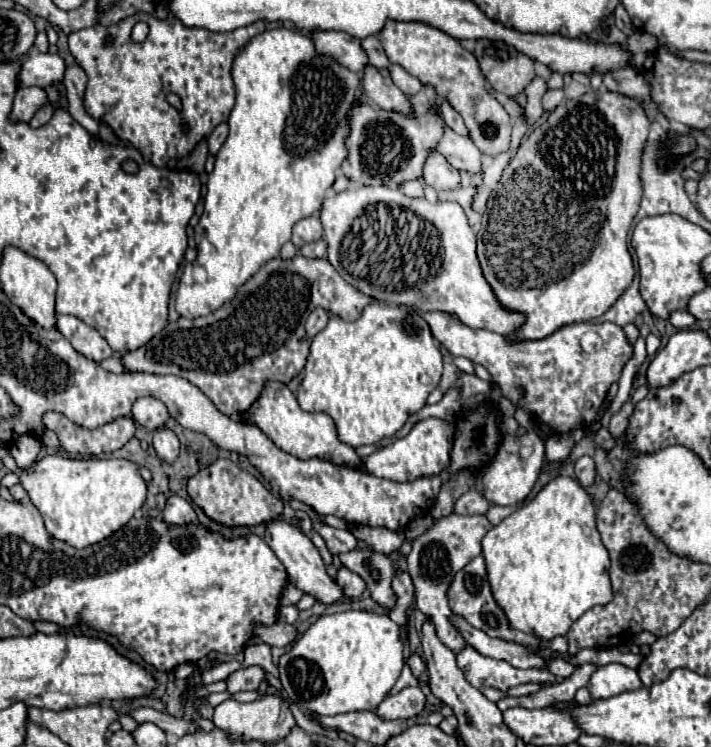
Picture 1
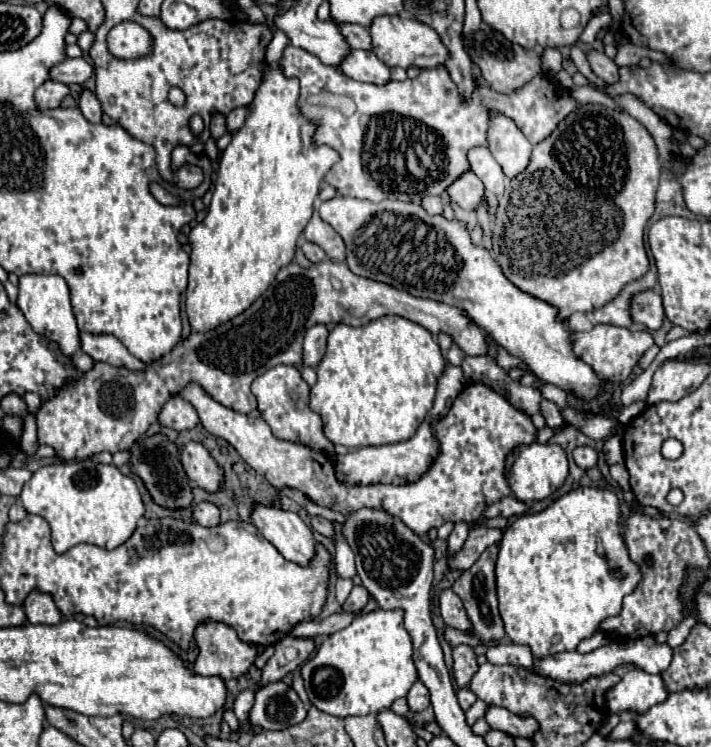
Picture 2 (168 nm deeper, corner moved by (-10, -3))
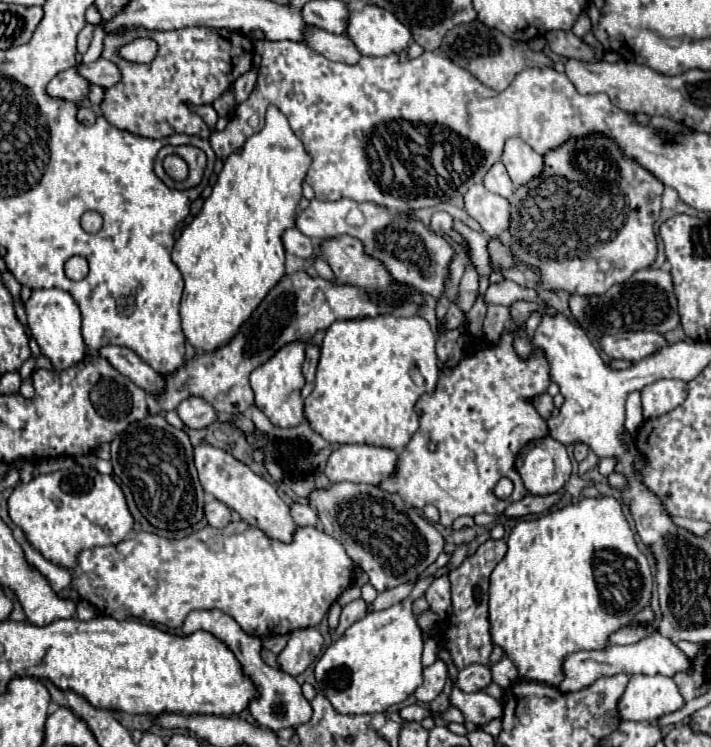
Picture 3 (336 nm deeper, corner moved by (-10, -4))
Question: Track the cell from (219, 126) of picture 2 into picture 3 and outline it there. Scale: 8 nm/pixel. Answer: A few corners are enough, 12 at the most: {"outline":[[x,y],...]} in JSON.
{"outline":[[233,88],[213,102],[221,118],[229,118],[235,110]]}

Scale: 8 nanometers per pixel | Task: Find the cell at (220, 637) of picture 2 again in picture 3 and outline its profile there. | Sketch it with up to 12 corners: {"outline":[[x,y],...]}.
{"outline":[[193,610],[181,630],[213,634],[235,654],[269,730],[309,722],[293,676],[261,660],[261,640],[219,610]]}

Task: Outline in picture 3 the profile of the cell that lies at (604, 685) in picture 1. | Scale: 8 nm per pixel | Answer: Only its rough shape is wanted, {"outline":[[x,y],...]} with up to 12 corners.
{"outline":[[631,676],[619,718],[655,720],[685,700],[671,678]]}

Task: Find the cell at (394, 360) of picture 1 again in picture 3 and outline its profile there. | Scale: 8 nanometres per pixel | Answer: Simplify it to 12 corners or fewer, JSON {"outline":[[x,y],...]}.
{"outline":[[421,316],[335,322],[311,428],[403,450],[439,378]]}

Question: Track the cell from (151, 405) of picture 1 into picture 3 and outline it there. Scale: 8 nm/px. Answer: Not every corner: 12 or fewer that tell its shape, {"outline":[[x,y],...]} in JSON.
{"outline":[[195,396],[177,406],[187,428],[205,428],[217,418],[213,406]]}

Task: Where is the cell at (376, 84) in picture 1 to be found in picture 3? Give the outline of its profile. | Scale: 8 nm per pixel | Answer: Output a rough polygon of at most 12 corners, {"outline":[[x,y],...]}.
{"outline":[[307,28],[305,44],[333,62],[353,66],[361,52],[351,38]]}

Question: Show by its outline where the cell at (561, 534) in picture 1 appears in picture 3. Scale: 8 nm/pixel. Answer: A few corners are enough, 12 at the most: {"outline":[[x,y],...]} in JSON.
{"outline":[[613,496],[521,520],[489,620],[521,678],[635,622],[653,576]]}

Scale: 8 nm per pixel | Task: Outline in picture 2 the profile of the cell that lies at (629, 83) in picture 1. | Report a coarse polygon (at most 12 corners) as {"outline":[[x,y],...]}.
{"outline":[[601,51],[587,53],[593,73],[605,83],[619,79],[619,67]]}

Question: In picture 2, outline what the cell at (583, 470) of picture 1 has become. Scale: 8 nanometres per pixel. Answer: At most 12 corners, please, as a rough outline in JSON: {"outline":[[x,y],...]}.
{"outline":[[575,447],[573,459],[581,469],[597,465],[593,447]]}

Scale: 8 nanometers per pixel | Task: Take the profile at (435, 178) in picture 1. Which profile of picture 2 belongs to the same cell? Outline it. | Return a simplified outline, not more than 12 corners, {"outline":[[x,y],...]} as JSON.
{"outline":[[465,173],[447,189],[453,203],[467,211],[487,205],[485,185]]}

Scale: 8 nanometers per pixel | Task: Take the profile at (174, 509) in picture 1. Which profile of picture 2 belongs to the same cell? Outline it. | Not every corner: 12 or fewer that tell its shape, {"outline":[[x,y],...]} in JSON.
{"outline":[[209,501],[193,507],[193,517],[203,527],[219,525],[219,507]]}

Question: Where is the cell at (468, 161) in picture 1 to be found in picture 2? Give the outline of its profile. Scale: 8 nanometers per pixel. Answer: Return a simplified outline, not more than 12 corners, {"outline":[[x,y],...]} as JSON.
{"outline":[[487,147],[469,151],[471,171],[487,191],[503,195],[505,173]]}

